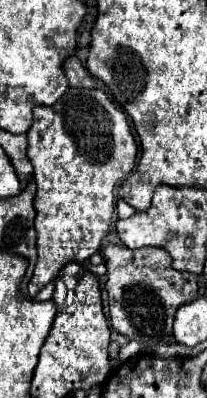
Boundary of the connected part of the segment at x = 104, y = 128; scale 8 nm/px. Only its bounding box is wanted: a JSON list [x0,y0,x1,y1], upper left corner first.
[27,89,137,297]

